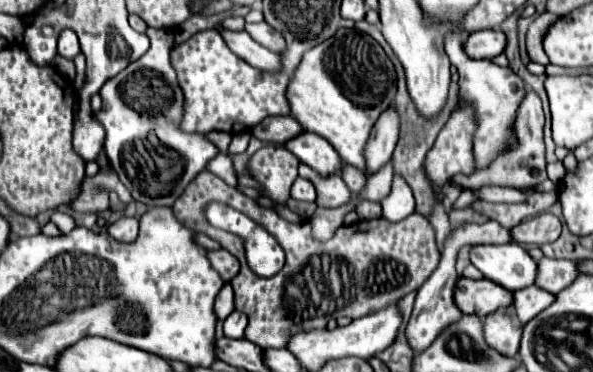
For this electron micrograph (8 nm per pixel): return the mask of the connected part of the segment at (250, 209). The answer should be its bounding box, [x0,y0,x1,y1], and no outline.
[173,170,439,348]

